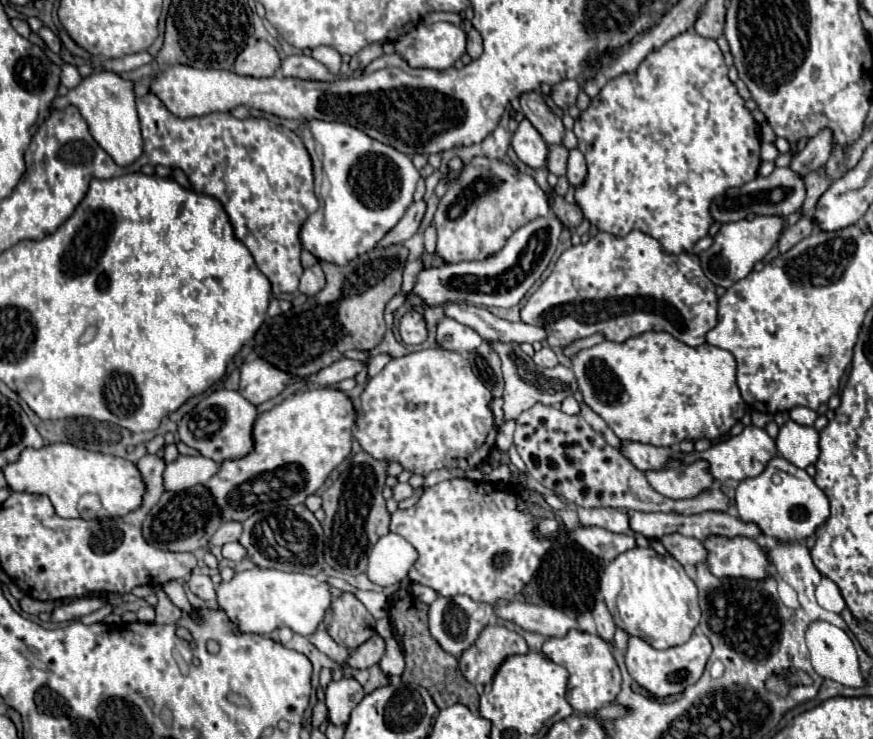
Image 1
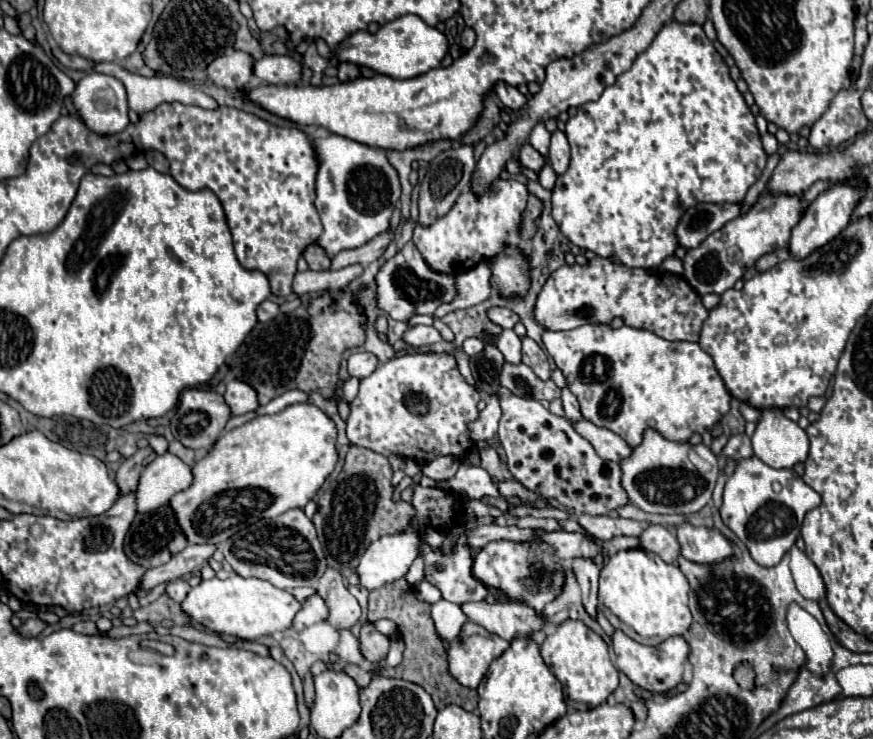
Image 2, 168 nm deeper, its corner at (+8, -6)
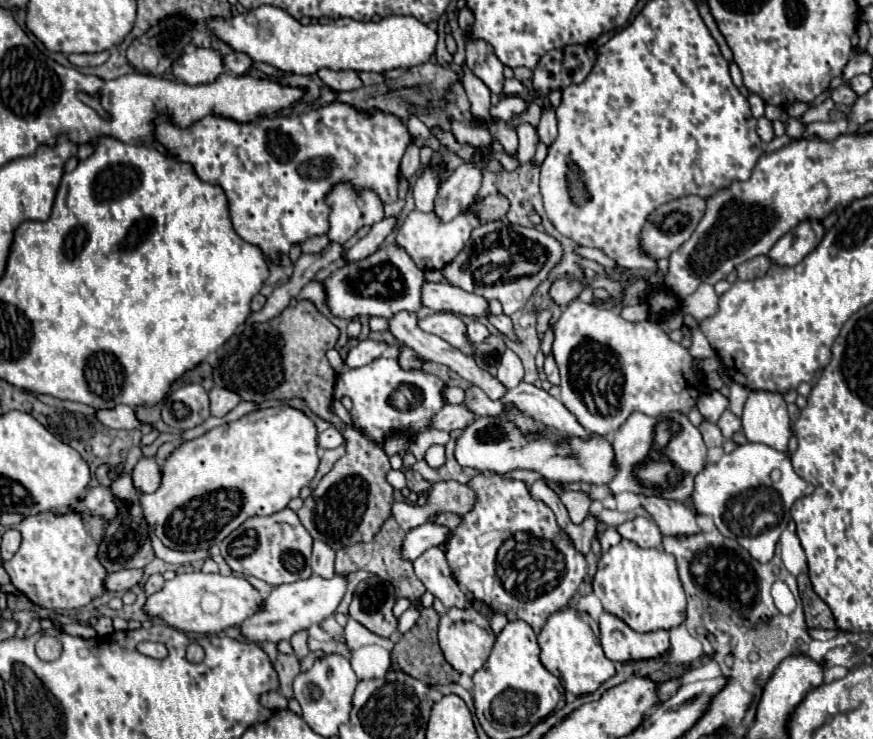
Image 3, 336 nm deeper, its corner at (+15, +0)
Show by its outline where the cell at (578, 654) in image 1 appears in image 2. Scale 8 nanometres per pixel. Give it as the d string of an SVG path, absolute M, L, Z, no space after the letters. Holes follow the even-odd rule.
M563 621L541 645L541 655L551 673L561 681L568 707L591 709L607 701L619 685L619 671L611 663L609 645L583 621Z

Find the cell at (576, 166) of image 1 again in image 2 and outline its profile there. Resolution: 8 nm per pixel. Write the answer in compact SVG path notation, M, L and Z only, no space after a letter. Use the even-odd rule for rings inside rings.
M555 131L551 135L551 147L549 147L549 163L555 169L555 173L563 173L567 171L567 163L569 163L569 143L563 131Z

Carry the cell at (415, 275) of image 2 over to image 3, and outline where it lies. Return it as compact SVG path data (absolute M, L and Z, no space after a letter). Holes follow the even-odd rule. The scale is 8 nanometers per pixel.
M390 243L362 261L340 267L324 281L324 285L330 311L336 317L354 319L360 315L378 315L388 319L400 311L420 311L420 289L424 281L424 271L416 267L408 253L404 253L404 249L400 249L396 243Z

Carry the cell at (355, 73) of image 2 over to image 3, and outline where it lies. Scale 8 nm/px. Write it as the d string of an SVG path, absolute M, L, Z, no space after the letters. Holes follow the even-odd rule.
M320 69L318 75L328 87L332 87L336 91L352 91L352 89L358 89L362 85L358 73L350 71L350 69L340 69L340 71L336 71L336 69Z

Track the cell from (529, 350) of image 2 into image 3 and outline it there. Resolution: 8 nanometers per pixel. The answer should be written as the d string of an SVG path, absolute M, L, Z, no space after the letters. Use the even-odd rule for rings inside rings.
M488 313L488 319L490 319L490 323L502 333L502 335L506 335L508 339L512 339L512 341L518 341L518 335L516 335L516 331L514 331L514 325L512 325L512 319L508 317L508 315L492 315L492 313Z

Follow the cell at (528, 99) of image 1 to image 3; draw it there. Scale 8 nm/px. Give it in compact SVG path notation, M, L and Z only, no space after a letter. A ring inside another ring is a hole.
M468 41L466 63L472 73L496 95L502 95L504 65L496 59L492 47L486 41Z

